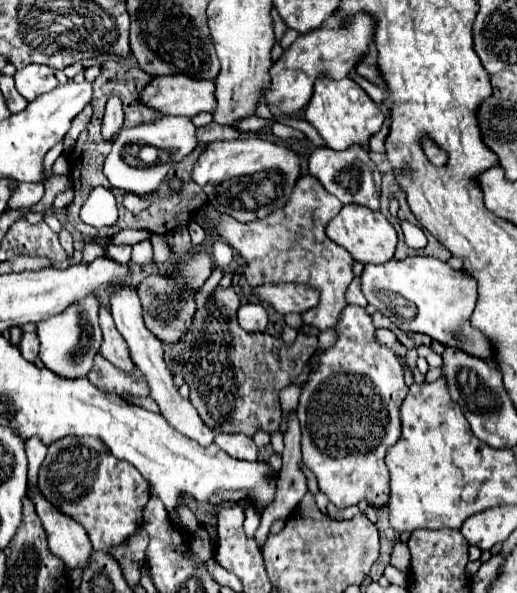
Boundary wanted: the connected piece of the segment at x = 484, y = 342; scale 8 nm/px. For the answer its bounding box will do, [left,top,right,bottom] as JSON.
[362,256,496,362]

